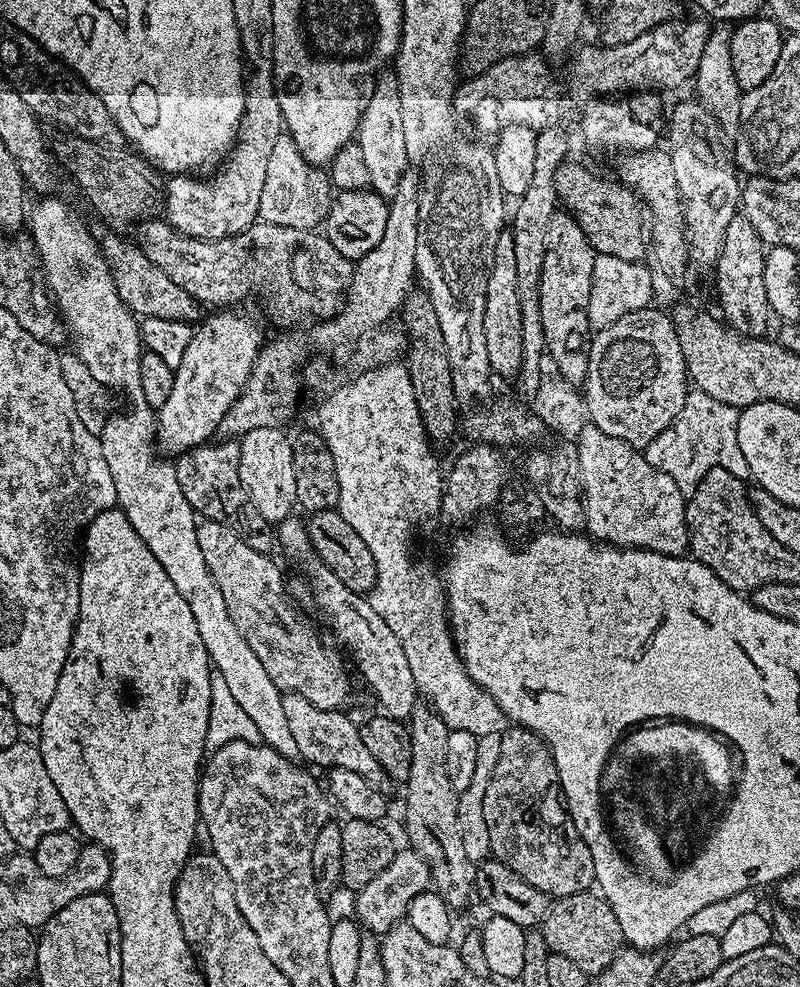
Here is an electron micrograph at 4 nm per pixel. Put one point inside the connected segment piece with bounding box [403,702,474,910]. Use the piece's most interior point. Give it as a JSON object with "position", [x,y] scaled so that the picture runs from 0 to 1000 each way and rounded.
{"position":[538,813]}

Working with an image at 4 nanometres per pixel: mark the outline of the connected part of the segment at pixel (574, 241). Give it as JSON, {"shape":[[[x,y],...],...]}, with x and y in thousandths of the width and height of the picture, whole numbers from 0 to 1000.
{"shape":[[[696,213],[688,221],[686,231],[683,232],[683,261],[678,261],[675,283],[678,338],[683,357],[695,368],[694,376],[719,391],[729,390],[735,374],[733,356],[733,345],[738,340],[735,307],[745,261],[746,256],[740,254],[733,237],[728,237],[715,219],[710,215]]]}

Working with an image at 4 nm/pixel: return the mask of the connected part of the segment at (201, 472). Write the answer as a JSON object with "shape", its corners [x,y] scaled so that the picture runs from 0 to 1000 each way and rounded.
{"shape":[[[280,444],[271,448],[250,450],[229,459],[219,467],[223,489],[238,509],[241,517],[254,526],[266,527],[274,531],[281,530],[280,519],[290,519],[289,534],[300,540],[310,552],[318,557],[331,561],[339,560],[343,555],[343,535],[333,525],[323,519],[323,514],[310,503],[309,496],[299,483],[299,452],[295,444]]]}

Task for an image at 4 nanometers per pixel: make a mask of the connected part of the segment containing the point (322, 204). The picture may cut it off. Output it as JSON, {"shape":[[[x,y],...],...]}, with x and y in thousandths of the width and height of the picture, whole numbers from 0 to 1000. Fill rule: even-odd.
{"shape":[[[351,136],[348,144],[343,144],[343,152],[338,152],[338,164],[333,164],[333,188],[328,188],[324,222],[343,229],[390,233],[404,228],[416,202],[418,190],[411,179],[373,156],[373,148],[368,148],[364,138]]]}

